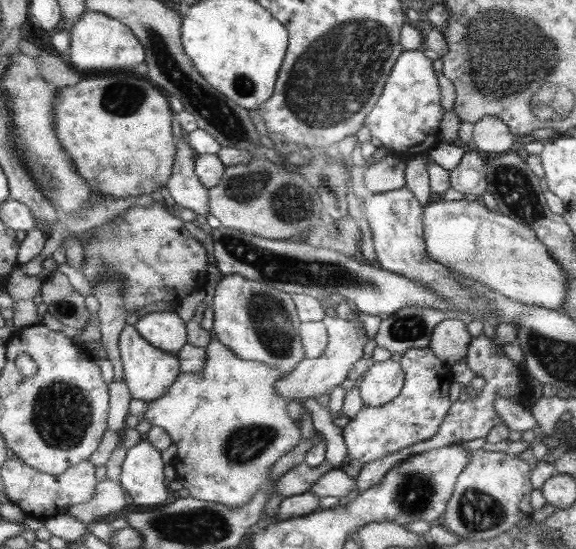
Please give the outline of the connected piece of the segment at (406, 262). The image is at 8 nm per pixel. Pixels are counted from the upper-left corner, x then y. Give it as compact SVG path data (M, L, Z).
M406 186L382 193L364 194L364 202L364 217L371 227L376 259L382 269L405 275L408 279L427 285L437 295L445 297L454 310L468 313L475 320L499 324L493 316L495 309L484 298L475 298L470 290L463 288L451 278L451 273L445 265L434 261L427 254L423 233L424 208Z

